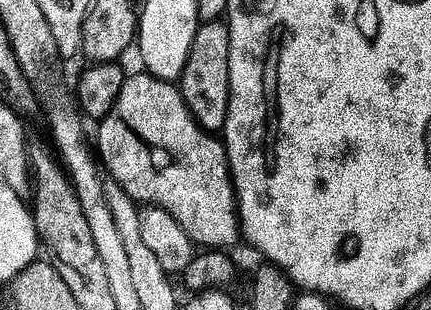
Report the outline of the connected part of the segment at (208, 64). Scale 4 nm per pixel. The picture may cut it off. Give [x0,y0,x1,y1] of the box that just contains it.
[181,20,231,134]

